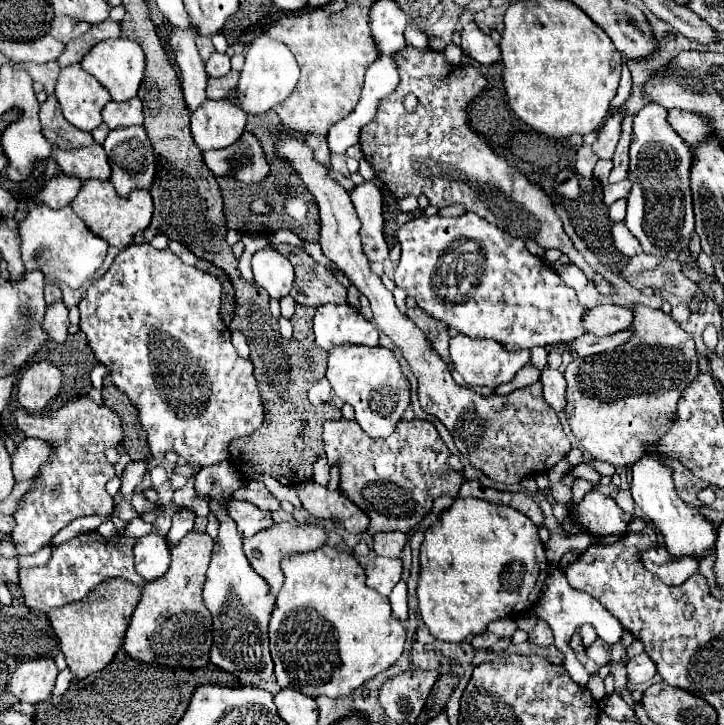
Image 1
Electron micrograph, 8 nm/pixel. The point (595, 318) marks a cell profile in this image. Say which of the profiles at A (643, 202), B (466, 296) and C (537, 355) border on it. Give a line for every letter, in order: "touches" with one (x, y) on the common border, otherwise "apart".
A: apart
B: touches (584, 321)
C: apart

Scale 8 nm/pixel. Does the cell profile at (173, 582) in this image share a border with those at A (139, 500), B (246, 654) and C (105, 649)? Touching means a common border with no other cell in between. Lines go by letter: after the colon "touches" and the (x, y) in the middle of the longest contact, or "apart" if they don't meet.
A: apart
B: touches (206, 604)
C: touches (131, 616)

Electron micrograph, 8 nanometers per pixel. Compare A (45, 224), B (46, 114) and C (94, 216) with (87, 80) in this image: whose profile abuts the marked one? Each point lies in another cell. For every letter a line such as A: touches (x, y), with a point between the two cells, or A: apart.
A: apart
B: touches (66, 119)
C: apart

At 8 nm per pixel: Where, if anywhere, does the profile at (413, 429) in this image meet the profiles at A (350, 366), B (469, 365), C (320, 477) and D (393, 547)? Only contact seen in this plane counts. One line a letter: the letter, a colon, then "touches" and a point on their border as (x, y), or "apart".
A: touches (375, 437)
B: apart
C: touches (328, 459)
D: touches (390, 531)

